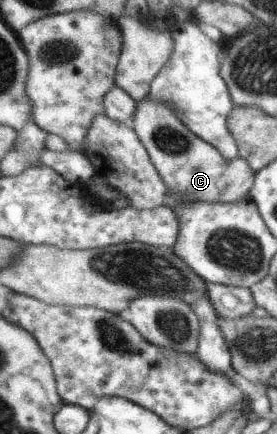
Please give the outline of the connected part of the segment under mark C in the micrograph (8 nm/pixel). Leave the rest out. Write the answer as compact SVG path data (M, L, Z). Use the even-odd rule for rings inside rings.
M143 98L136 102L131 127L162 177L167 194L180 196L189 204L239 204L252 201L255 173L247 160L240 155L225 157L215 146L187 129L171 105Z

